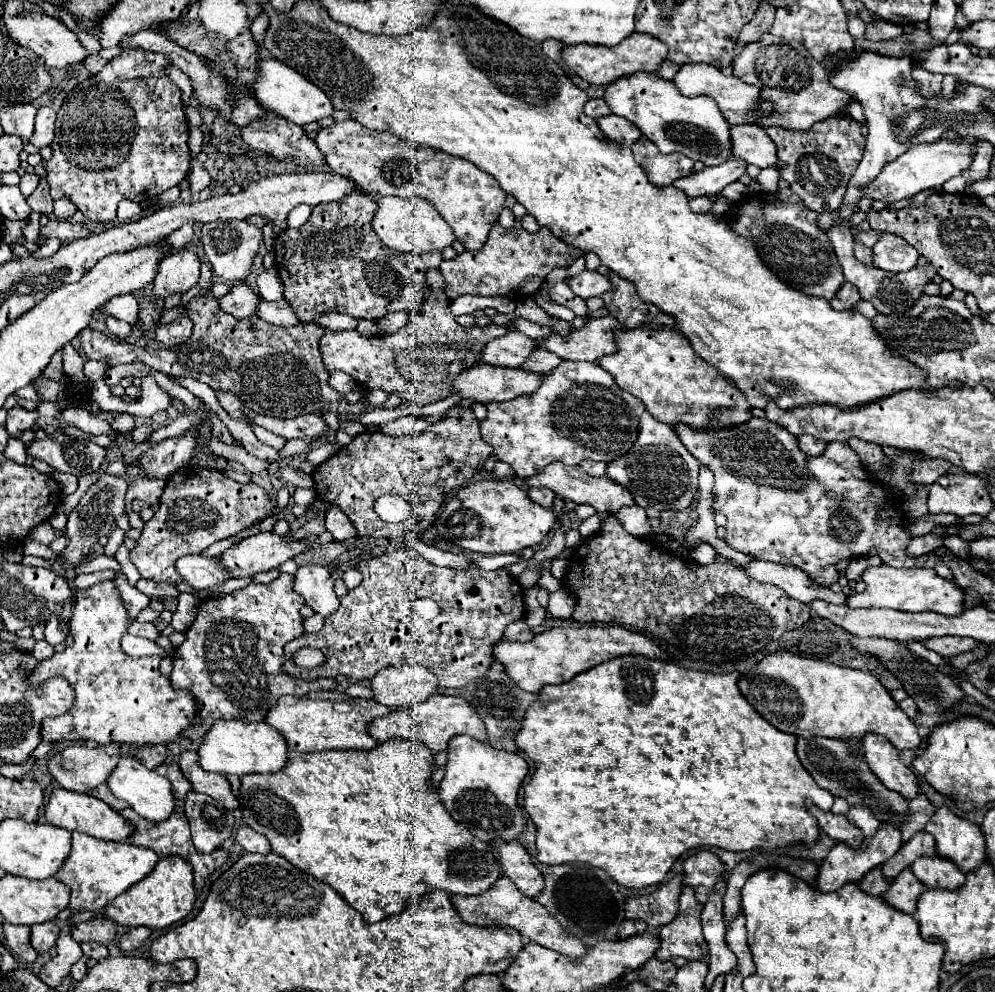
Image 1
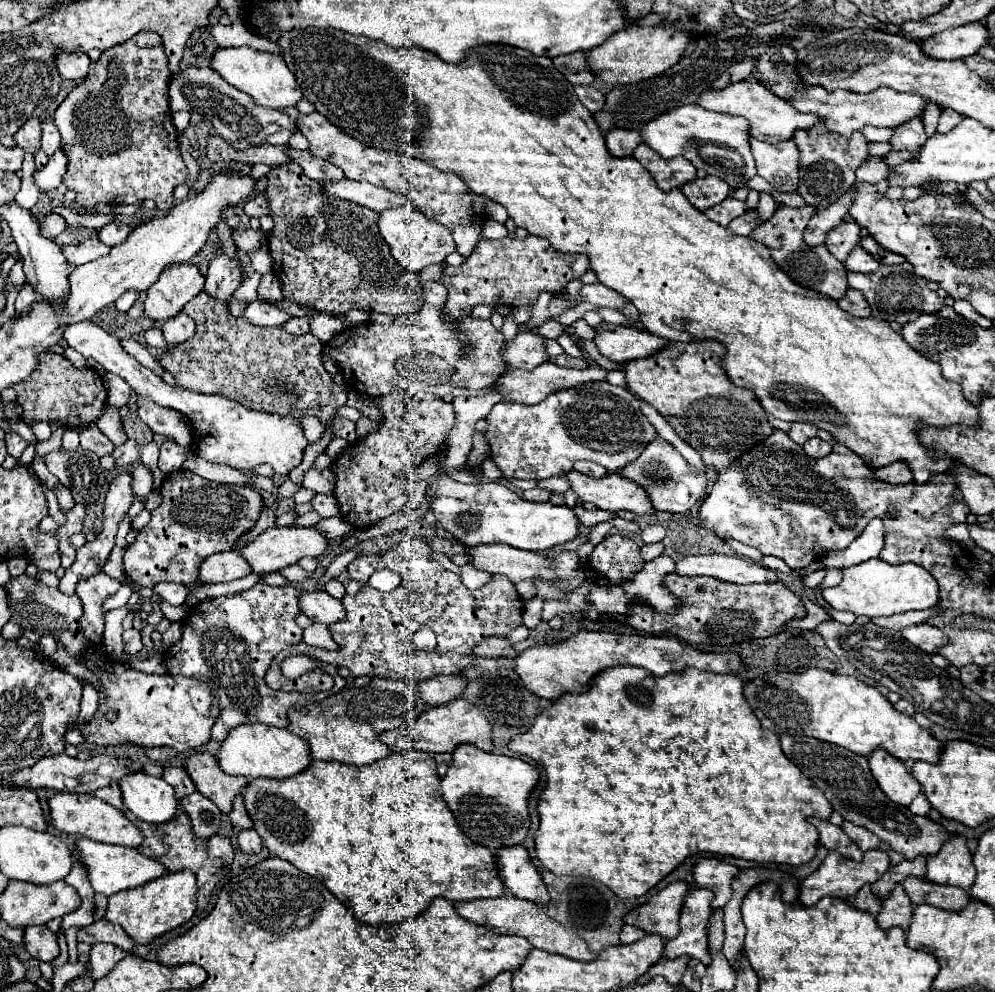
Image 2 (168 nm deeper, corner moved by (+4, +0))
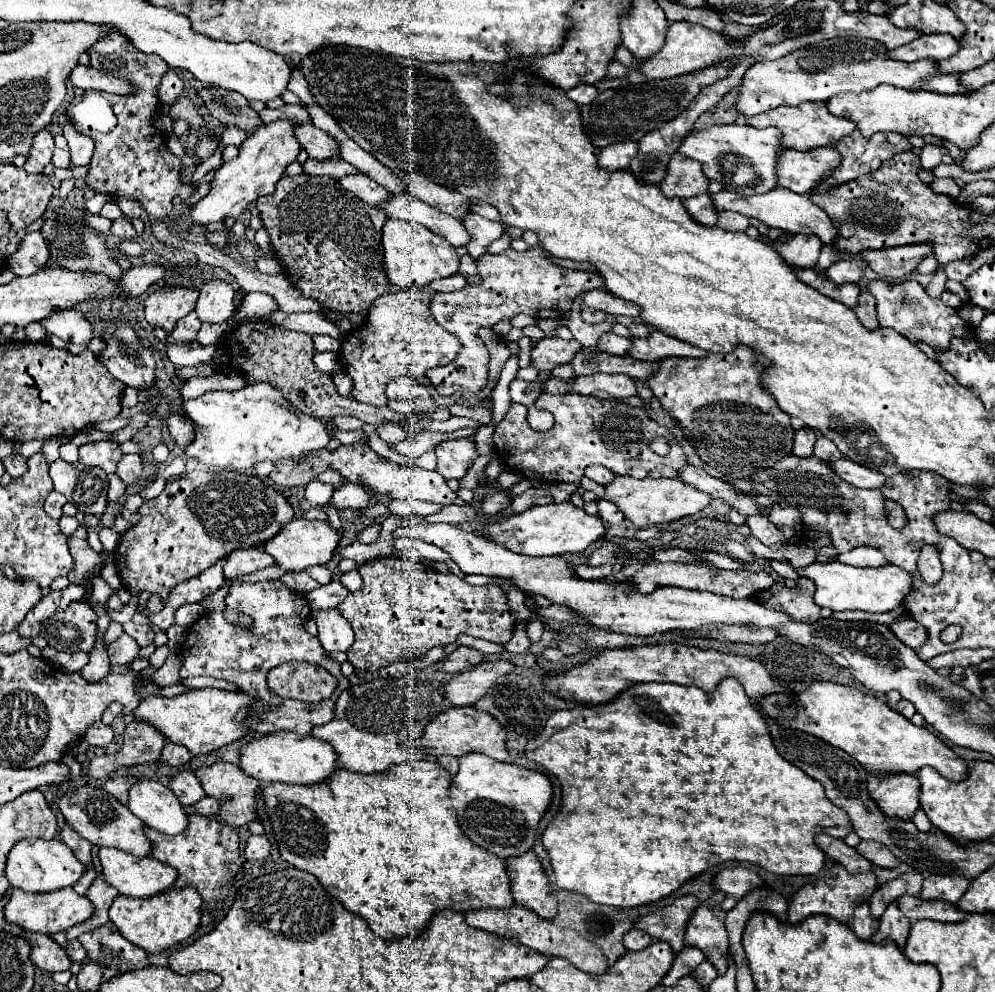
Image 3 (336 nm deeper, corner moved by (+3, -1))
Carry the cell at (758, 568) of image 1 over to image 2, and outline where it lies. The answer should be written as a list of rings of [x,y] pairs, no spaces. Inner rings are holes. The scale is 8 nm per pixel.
[[[695,555],[677,561],[675,573],[679,575],[709,575],[729,583],[775,583],[777,573],[761,567],[761,563],[745,557],[727,555]]]

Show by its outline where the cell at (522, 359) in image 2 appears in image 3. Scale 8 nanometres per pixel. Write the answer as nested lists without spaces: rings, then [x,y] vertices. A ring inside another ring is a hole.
[[[542,338],[532,346],[532,366],[538,370],[554,370],[560,364],[570,364],[574,354],[584,346],[578,340],[560,340],[560,338]]]

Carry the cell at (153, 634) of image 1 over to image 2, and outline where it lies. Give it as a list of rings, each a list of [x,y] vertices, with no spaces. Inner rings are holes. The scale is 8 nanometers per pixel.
[[[137,629],[123,631],[123,643],[125,643],[125,651],[127,653],[141,651],[143,649],[143,645],[141,645],[141,631],[137,631]]]

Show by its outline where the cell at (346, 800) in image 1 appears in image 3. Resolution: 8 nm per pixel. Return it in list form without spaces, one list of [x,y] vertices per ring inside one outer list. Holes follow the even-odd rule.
[[[420,760],[420,762],[406,762],[406,764],[398,764],[392,766],[390,770],[382,772],[382,774],[358,774],[358,772],[348,772],[348,770],[336,770],[332,774],[332,778],[324,784],[312,784],[312,786],[294,786],[294,784],[270,784],[264,788],[264,802],[266,802],[266,812],[270,816],[272,828],[274,828],[274,838],[280,846],[280,854],[282,858],[298,868],[304,870],[308,874],[314,874],[318,878],[318,882],[334,896],[342,902],[342,906],[358,916],[362,916],[370,930],[374,934],[378,934],[384,940],[396,940],[396,938],[408,938],[408,936],[418,936],[426,930],[426,926],[430,924],[432,916],[440,910],[456,910],[456,912],[470,912],[470,910],[480,910],[480,908],[512,908],[514,906],[514,898],[510,892],[510,878],[506,872],[506,864],[504,860],[500,860],[498,856],[486,852],[484,848],[476,846],[472,840],[468,840],[468,836],[460,830],[458,818],[456,818],[456,810],[452,806],[452,800],[448,796],[448,788],[450,788],[452,776],[450,772],[446,772],[438,762],[428,762],[428,760]]]

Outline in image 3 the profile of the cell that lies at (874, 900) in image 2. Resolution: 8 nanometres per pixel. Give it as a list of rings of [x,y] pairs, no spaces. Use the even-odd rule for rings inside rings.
[[[866,902],[862,906],[858,906],[858,910],[854,912],[850,928],[860,940],[868,940],[878,930],[878,920],[870,916],[870,908]]]

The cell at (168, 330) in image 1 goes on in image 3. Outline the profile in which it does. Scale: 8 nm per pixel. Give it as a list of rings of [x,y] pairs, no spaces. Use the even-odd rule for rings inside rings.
[[[190,312],[182,320],[178,320],[178,326],[172,330],[172,338],[176,342],[192,342],[196,338],[196,332],[200,330],[200,326],[202,324],[200,324],[196,312]]]

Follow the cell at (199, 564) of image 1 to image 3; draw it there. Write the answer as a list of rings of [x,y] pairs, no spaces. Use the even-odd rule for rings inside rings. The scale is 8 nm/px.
[[[248,548],[248,550],[236,550],[228,556],[226,564],[224,564],[224,576],[228,580],[236,578],[236,576],[244,576],[268,566],[274,566],[276,560],[266,554],[262,548]]]

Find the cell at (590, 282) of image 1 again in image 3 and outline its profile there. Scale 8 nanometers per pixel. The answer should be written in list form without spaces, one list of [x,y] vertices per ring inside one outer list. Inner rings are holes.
[[[592,290],[588,294],[584,294],[582,298],[582,306],[590,306],[596,310],[602,310],[606,314],[612,316],[640,316],[640,308],[636,304],[630,304],[626,300],[620,300],[618,296],[606,292],[606,290]]]

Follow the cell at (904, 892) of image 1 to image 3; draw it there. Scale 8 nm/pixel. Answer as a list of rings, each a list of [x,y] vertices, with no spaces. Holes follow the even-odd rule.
[[[892,902],[886,908],[886,912],[882,914],[882,918],[880,918],[878,932],[870,940],[872,942],[884,942],[886,938],[890,938],[902,950],[904,944],[906,944],[908,932],[910,932],[910,920],[908,918],[902,918],[902,912],[898,910],[898,904]]]

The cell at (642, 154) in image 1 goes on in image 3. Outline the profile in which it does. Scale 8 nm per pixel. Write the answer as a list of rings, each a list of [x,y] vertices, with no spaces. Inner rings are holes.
[[[678,154],[672,160],[670,170],[666,174],[666,182],[662,182],[660,190],[664,192],[666,198],[686,200],[696,194],[706,194],[708,184],[710,184],[710,180],[704,176],[700,162]]]

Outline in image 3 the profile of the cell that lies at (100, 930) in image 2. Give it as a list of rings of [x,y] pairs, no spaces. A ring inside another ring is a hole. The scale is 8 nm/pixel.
[[[112,922],[98,926],[78,938],[88,952],[88,958],[104,968],[114,968],[118,974],[150,966],[148,954],[128,942]]]

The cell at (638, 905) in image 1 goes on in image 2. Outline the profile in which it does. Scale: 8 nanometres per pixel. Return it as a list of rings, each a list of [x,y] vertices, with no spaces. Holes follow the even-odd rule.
[[[673,881],[663,891],[653,895],[645,905],[629,911],[625,923],[641,927],[645,933],[655,933],[671,939],[679,933],[679,911],[683,897],[689,891],[685,881]]]

